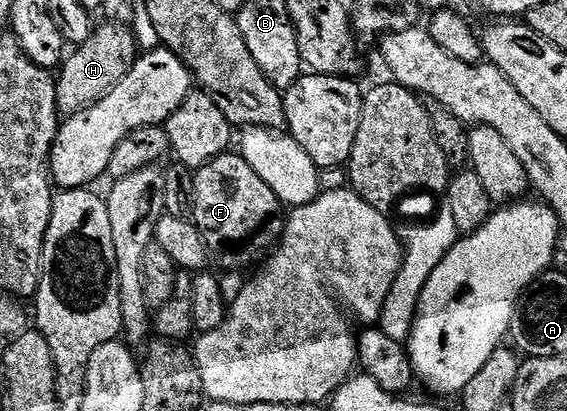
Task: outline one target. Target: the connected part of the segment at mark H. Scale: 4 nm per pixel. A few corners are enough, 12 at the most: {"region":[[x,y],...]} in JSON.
{"region":[[103,21],[58,68],[57,105],[76,115],[141,54],[130,26]]}

